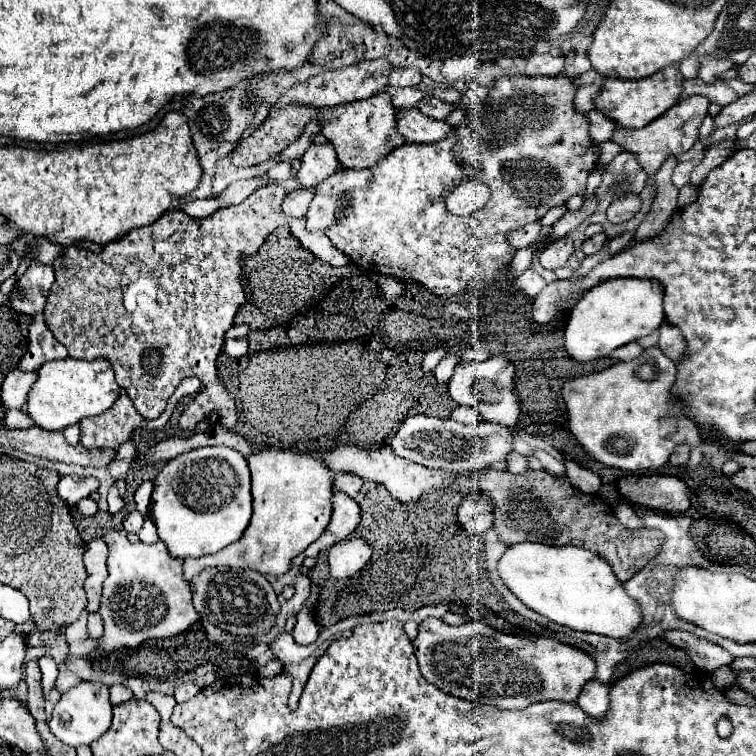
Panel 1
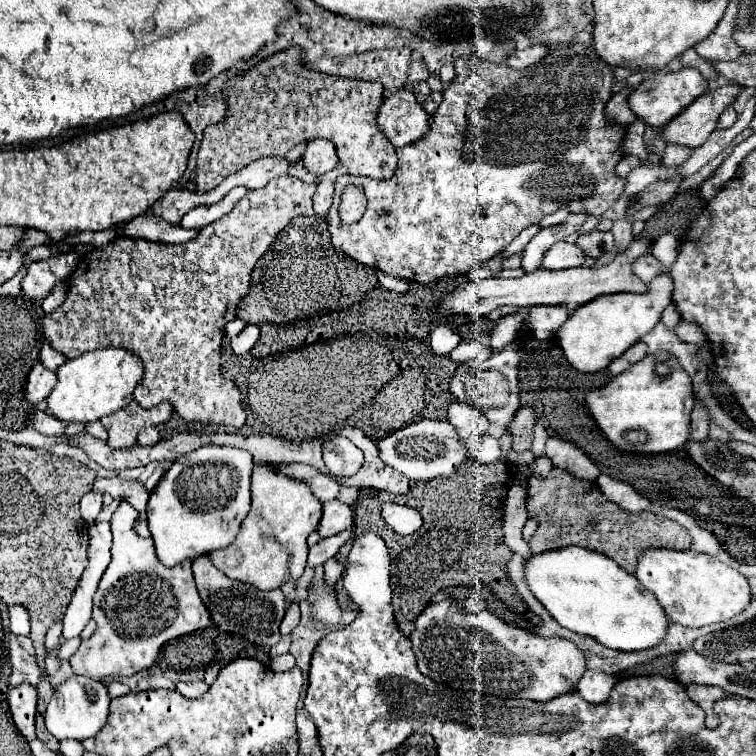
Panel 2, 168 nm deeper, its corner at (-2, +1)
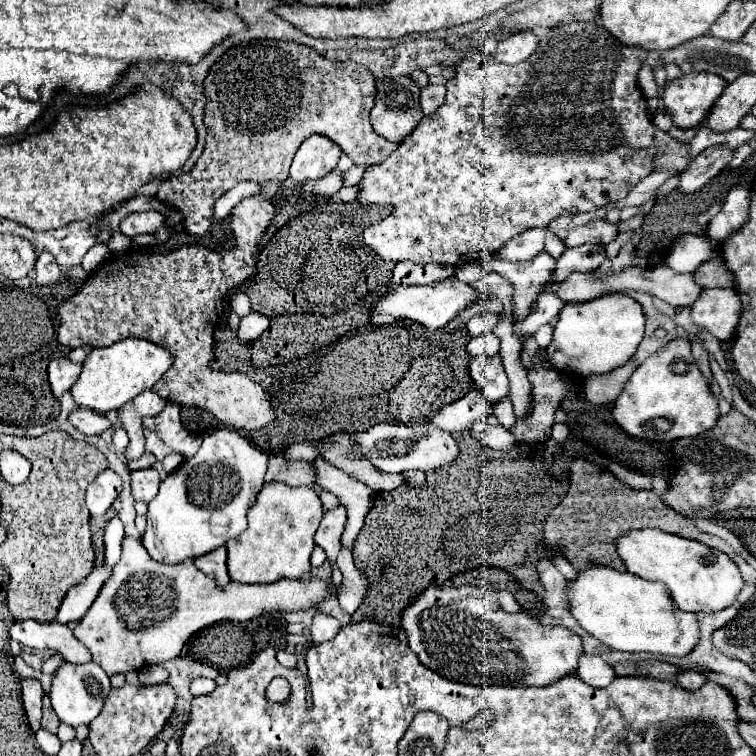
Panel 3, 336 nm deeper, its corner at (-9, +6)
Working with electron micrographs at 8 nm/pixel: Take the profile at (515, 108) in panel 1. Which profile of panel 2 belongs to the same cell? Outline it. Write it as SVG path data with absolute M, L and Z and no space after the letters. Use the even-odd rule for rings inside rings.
M471 36L468 45L471 48L471 56L461 56L455 60L455 78L451 84L442 91L443 102L439 104L439 108L435 110L433 116L429 116L429 134L425 138L419 138L419 142L407 144L403 148L397 150L397 170L395 176L389 180L373 180L371 178L361 178L361 176L339 176L335 180L335 198L333 198L333 206L329 210L329 232L331 232L331 242L333 248L351 256L353 260L357 260L359 264L377 268L385 274L397 276L397 278L405 278L405 280L413 280L413 282L435 282L443 276L455 276L455 274L465 274L471 268L491 260L495 254L499 254L523 228L537 224L543 216L567 206L571 210L571 214L591 214L591 216L601 216L607 208L613 206L613 202L623 194L627 178L617 176L615 166L621 162L623 152L621 152L621 142L625 138L625 128L611 122L605 116L605 106L611 98L611 86L615 84L613 80L613 68L609 64L605 64L597 52L591 46L585 46L581 42L569 44L569 46L553 46L549 48L549 54L535 66L529 66L525 70L513 70L509 66L505 66L505 58L507 58L507 46L511 46L511 50L515 48L510 38L505 40L491 40L485 36ZM457 134L461 134L461 178L457 178L457 146L453 146L453 142L457 142ZM357 182L369 198L367 210L363 214L363 218L355 224L341 224L341 220L337 218L337 204L341 200L343 190L351 184Z

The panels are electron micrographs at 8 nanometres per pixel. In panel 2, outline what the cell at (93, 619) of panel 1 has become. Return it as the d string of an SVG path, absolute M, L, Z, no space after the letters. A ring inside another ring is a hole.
M79 636L73 638L73 640L65 640L65 642L59 646L59 650L57 650L57 658L59 658L59 660L69 660L69 658L75 654L75 650L79 648L79 644L81 644L81 638L79 638Z

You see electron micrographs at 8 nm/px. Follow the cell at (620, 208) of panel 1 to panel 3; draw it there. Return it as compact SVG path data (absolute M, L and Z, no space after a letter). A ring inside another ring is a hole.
M712 147L712 149L706 149L702 151L700 155L696 155L688 169L678 173L678 191L680 193L694 193L698 191L702 185L706 185L712 177L716 177L722 169L726 169L730 157L734 155L732 149L726 149L726 147Z

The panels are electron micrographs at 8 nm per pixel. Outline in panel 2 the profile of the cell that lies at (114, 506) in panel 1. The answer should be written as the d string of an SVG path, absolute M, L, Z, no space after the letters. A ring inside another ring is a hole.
M121 502L111 518L113 560L93 596L93 620L97 628L69 660L75 674L99 682L107 676L133 676L147 670L159 658L165 642L213 624L195 588L191 560L173 568L163 566L155 556L151 538L141 538L133 532L133 518L137 516L139 512L131 504Z

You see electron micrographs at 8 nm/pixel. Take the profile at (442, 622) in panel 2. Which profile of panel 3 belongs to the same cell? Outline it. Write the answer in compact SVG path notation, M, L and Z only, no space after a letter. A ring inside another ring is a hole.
M428 587L404 613L402 629L408 633L410 649L420 661L438 675L468 683L468 685L498 685L498 687L550 687L562 677L576 673L582 657L582 639L566 627L538 625L528 613L506 613L498 605L494 591L486 587Z

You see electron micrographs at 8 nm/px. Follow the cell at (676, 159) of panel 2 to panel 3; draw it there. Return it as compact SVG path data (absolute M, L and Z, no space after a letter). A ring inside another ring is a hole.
M670 127L670 135L674 137L674 139L678 139L680 143L688 143L694 135L696 135L696 127L690 127L690 129L680 129L680 127Z

